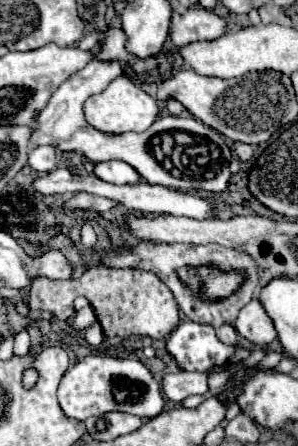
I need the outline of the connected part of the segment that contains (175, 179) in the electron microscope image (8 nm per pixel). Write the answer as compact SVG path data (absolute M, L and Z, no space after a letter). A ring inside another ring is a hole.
M108 28L104 32L104 40L98 46L96 56L86 68L72 74L66 82L58 86L52 94L46 108L40 112L32 144L50 144L64 152L78 152L92 162L108 162L122 160L130 164L146 182L174 186L176 190L208 190L208 192L224 192L230 182L230 160L234 156L232 148L224 142L224 136L218 130L202 124L196 118L182 116L160 116L146 132L126 132L126 134L102 134L94 130L86 120L82 106L88 96L102 92L114 78L126 72L128 58L124 48L126 34L120 28ZM166 162L172 162L172 170L168 170Z

